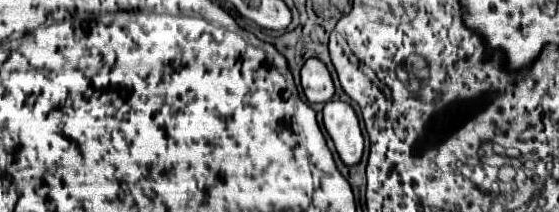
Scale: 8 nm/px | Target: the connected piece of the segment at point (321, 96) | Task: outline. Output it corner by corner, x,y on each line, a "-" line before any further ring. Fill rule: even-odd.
308,59
300,71
300,79
304,95
310,103
326,103
332,99
334,83
328,67
320,59

